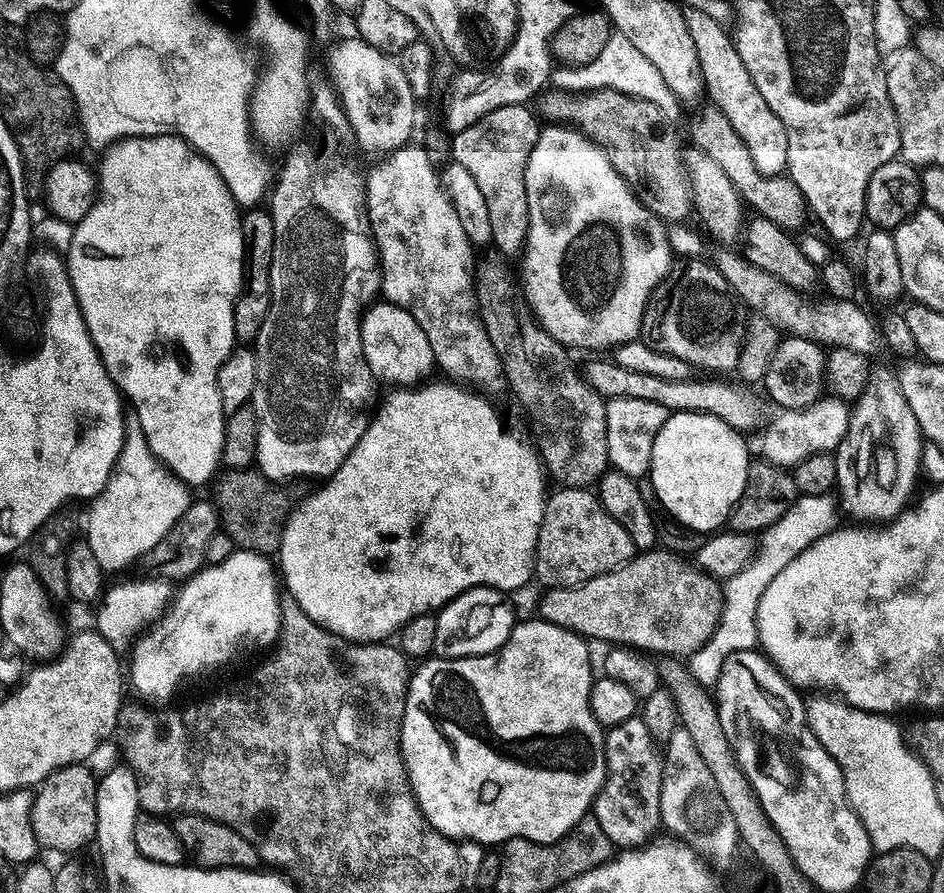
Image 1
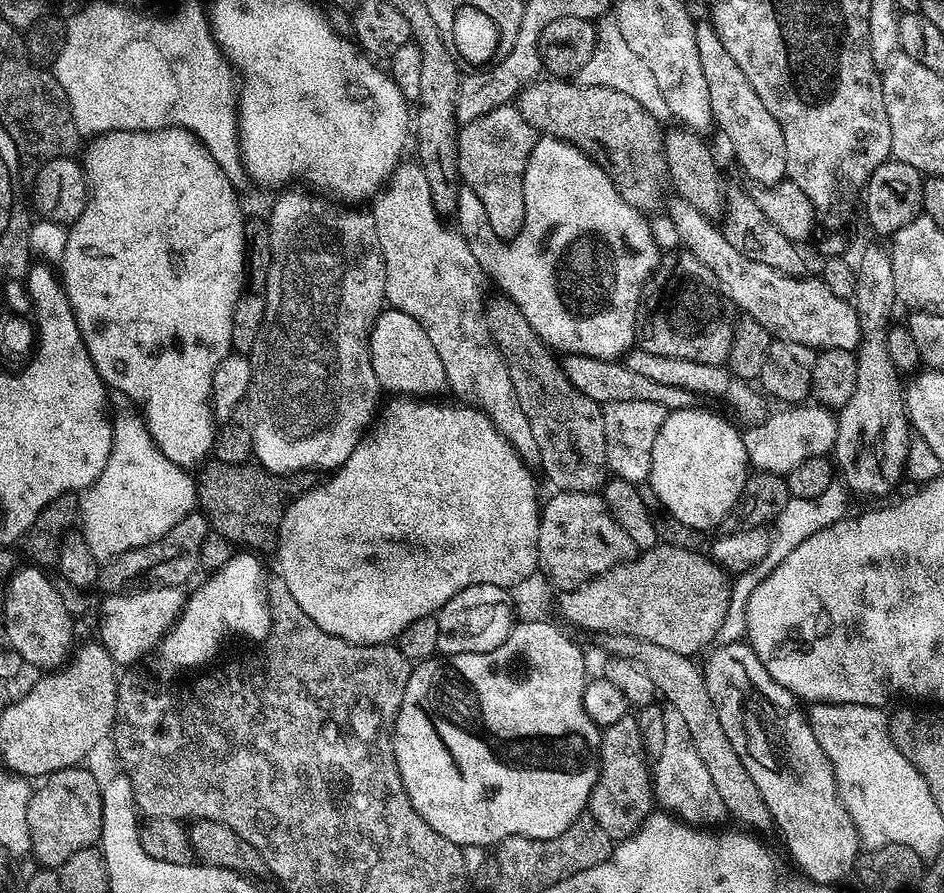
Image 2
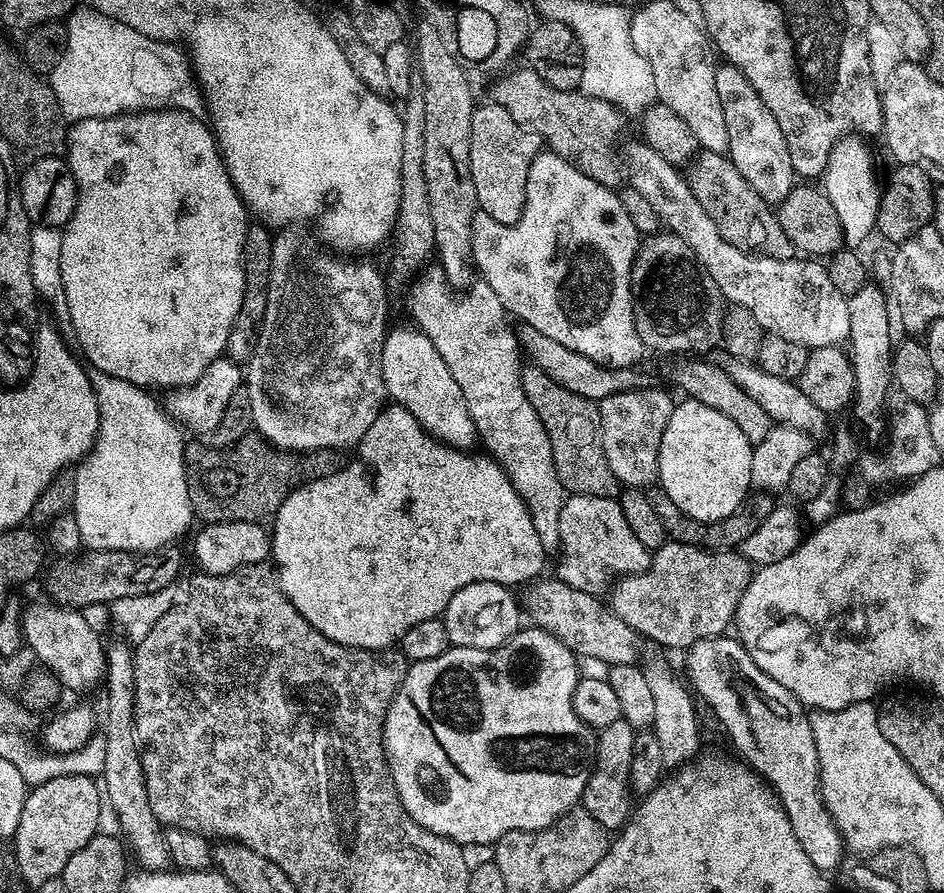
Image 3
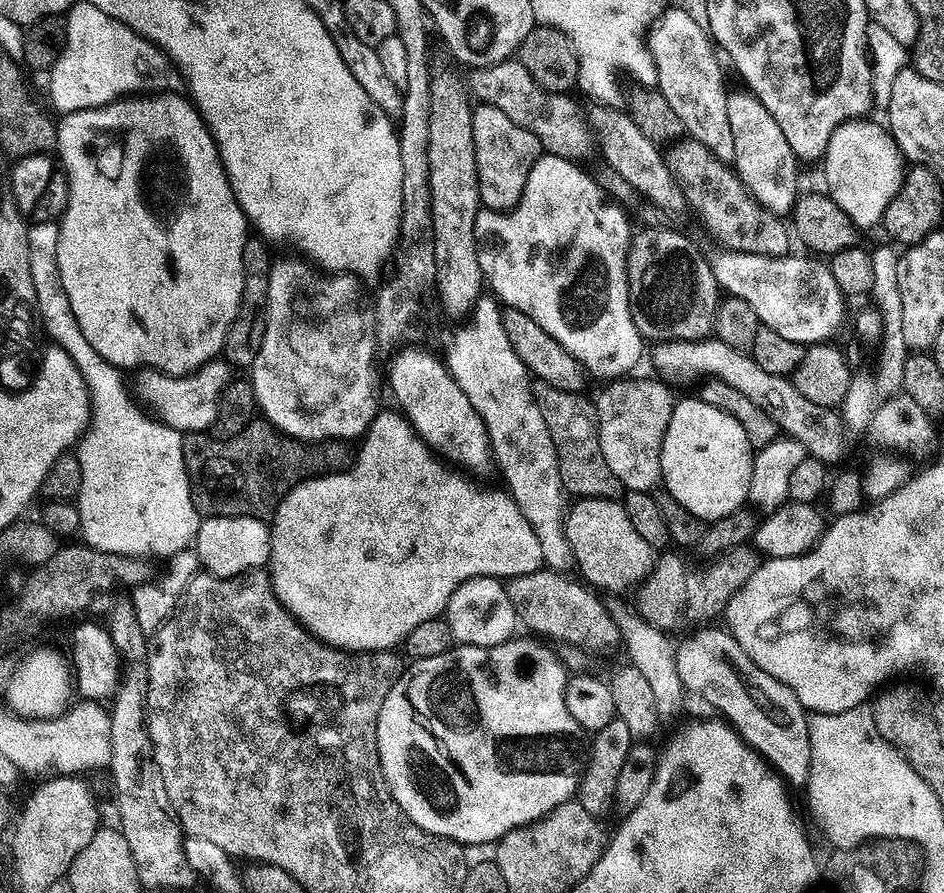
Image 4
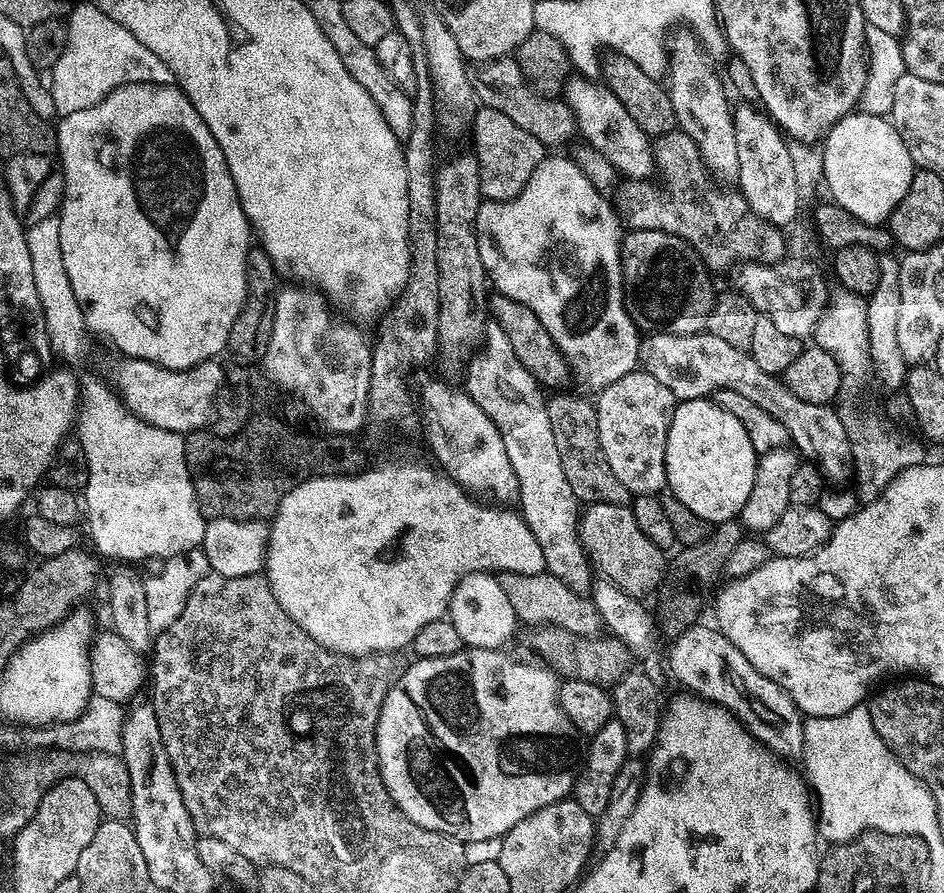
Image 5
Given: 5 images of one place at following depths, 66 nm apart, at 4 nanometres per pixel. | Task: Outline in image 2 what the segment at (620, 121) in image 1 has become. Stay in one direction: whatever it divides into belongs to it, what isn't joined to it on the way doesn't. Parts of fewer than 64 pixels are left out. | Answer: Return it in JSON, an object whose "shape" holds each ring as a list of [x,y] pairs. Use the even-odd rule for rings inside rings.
{"shape":[[[537,78],[518,95],[520,113],[537,133],[566,140],[581,150],[608,156],[606,171],[622,198],[639,205],[640,192],[656,184],[656,176],[664,176],[665,127],[651,112],[619,90],[602,85],[581,84],[568,78]]]}

